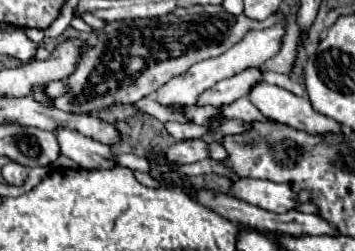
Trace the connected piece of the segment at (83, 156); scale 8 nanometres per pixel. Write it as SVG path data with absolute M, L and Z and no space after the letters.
M67 127L55 129L55 137L61 147L61 155L69 157L83 169L107 169L113 167L113 155L107 145L83 137L83 133Z

